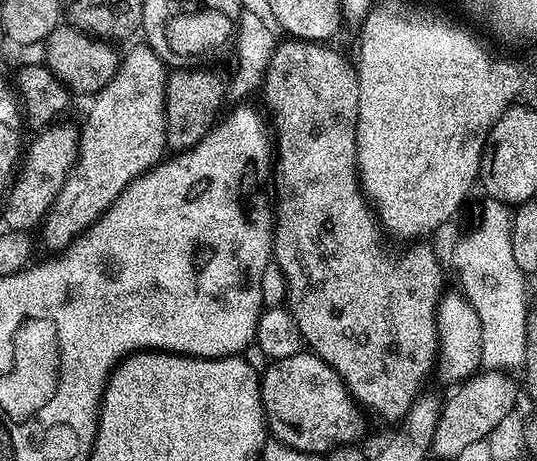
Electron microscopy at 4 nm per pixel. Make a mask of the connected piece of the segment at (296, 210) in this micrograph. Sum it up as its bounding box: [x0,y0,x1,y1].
[262,41,445,419]

